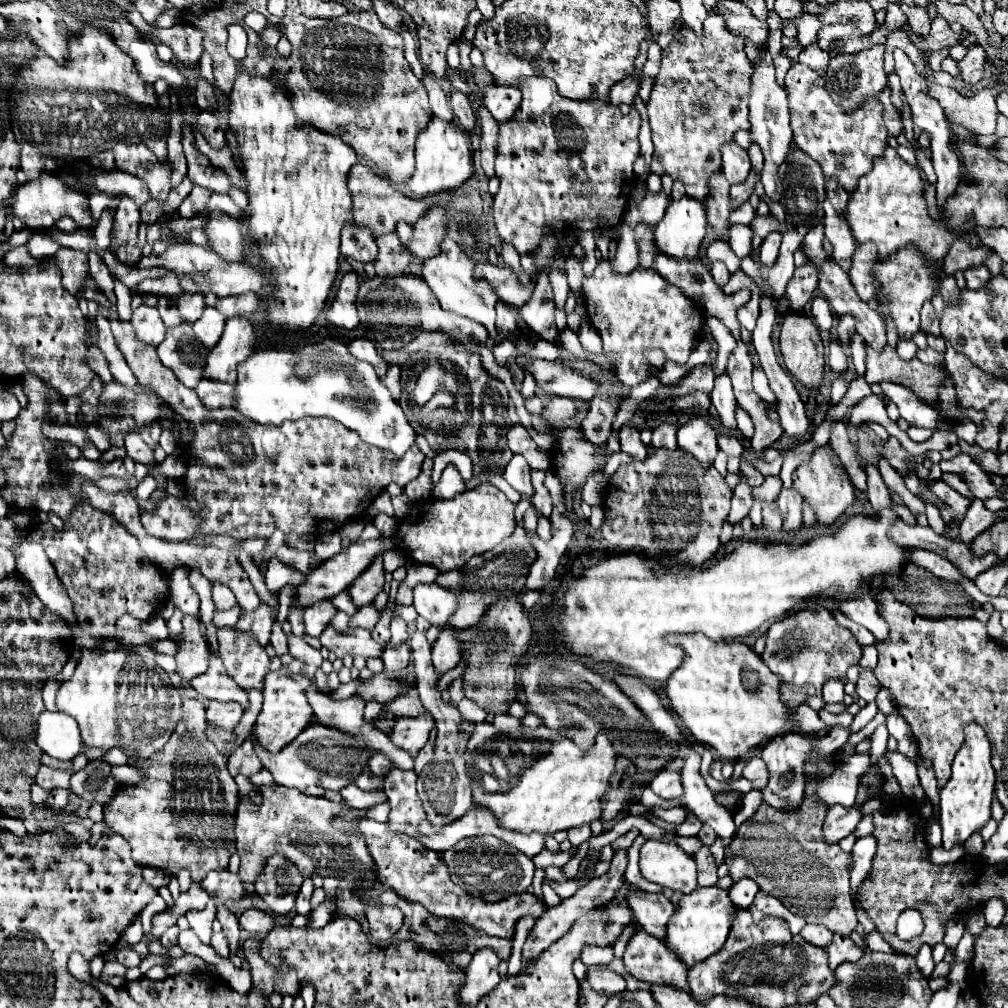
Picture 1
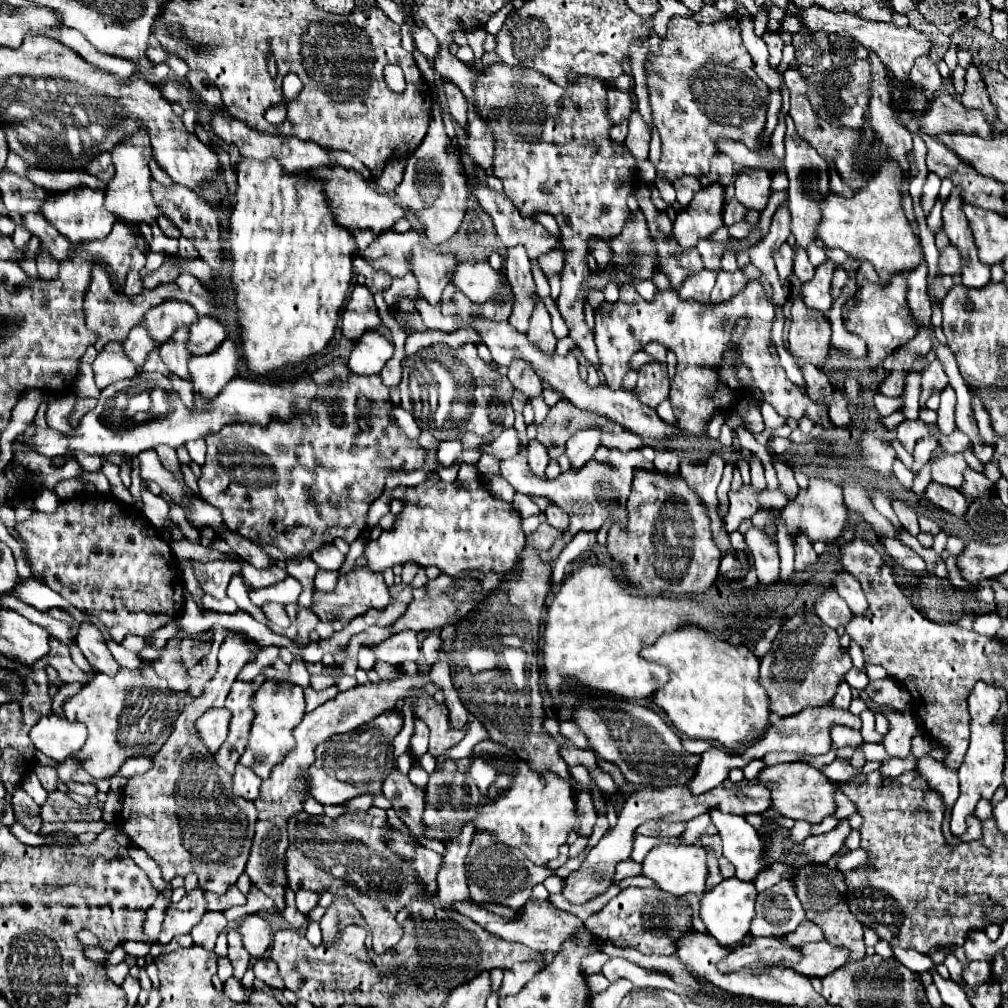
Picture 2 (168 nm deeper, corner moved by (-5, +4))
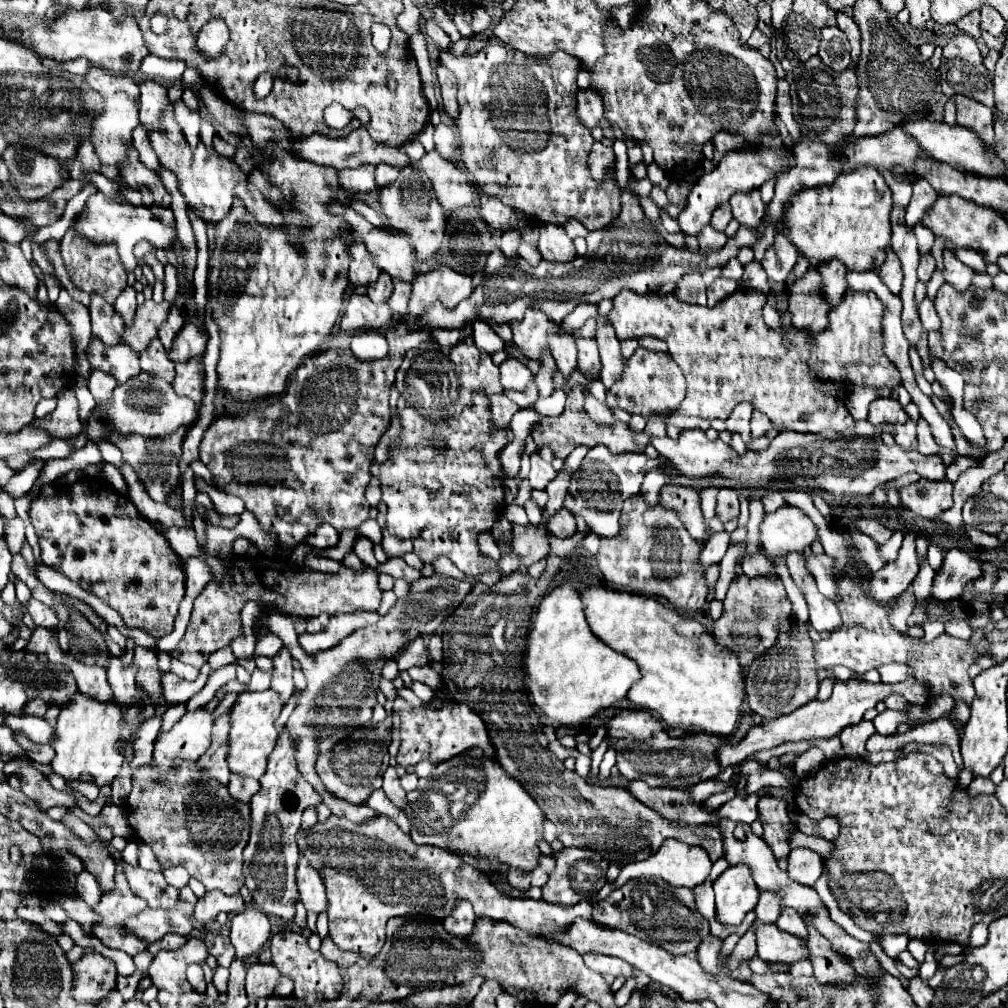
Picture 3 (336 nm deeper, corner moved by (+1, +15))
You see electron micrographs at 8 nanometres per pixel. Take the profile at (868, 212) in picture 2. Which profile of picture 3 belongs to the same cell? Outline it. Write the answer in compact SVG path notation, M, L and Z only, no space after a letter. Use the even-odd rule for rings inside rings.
M866 165L849 173L840 173L840 177L836 177L832 185L806 187L796 197L792 197L788 205L790 211L786 207L784 223L790 231L790 241L812 263L822 263L836 257L852 271L876 271L884 263L886 247L890 245L890 237L892 237L892 229L890 229L892 193L883 176L874 167Z

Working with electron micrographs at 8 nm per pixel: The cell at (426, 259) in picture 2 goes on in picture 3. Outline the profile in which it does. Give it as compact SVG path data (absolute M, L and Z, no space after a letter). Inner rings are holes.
M334 203L330 211L340 215L344 223L352 227L354 231L352 241L356 239L364 241L368 251L374 255L374 261L380 267L380 271L386 271L388 275L404 283L414 281L416 253L412 253L412 247L408 245L404 233L396 233L394 229L386 229L386 227L374 227L362 215L358 215L352 207L342 207Z

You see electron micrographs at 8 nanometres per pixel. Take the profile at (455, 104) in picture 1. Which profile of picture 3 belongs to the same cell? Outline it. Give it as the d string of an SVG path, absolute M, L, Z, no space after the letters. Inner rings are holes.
M438 67L436 69L438 73L438 81L440 81L440 89L442 89L442 105L444 105L444 111L456 119L458 117L458 103L456 103L456 77L446 69L446 67Z

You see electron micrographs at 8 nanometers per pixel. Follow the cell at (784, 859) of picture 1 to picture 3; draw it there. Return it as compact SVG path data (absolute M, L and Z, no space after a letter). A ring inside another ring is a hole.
M812 925L808 927L808 931L810 931L808 949L812 955L810 961L812 961L814 977L818 979L818 983L852 981L854 979L852 965L848 965L848 961L844 961L844 957L840 957L838 953L832 953L828 939L820 933L816 933L816 929L812 929Z

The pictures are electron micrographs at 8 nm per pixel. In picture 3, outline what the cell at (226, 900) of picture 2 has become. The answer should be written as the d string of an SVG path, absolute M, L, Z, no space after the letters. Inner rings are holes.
M208 891L204 897L198 899L194 907L194 917L200 923L212 923L218 913L234 913L240 911L242 907L242 897L228 897L220 891Z

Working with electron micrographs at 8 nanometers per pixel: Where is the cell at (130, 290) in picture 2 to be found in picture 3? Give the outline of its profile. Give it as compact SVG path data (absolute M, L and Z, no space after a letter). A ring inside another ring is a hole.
M128 285L128 287L120 293L120 297L116 299L114 309L124 317L126 325L132 323L132 317L134 317L134 311L136 311L136 291L134 291L134 287Z

